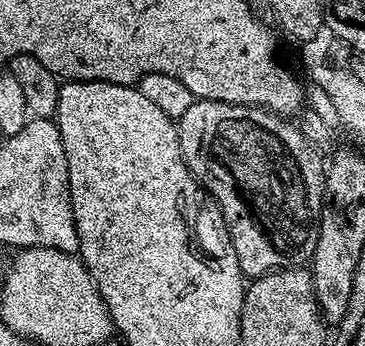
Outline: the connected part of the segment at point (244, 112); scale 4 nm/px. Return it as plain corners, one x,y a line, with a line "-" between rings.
196,99
190,105
190,109
186,109
186,113
182,113
176,132
180,138
182,157
190,169
190,173
210,196
211,202
220,209
220,215
224,218
224,230
228,233
228,240
232,242
232,248
238,257
238,265
245,277
271,275
274,271
292,269
297,265
307,264
311,260
316,242
320,236
320,210
324,204
326,163
321,153
308,143
295,122
292,124
292,121
287,118
274,115
271,111
265,111
258,107
243,107
240,103
227,103
226,101
214,101
213,99

